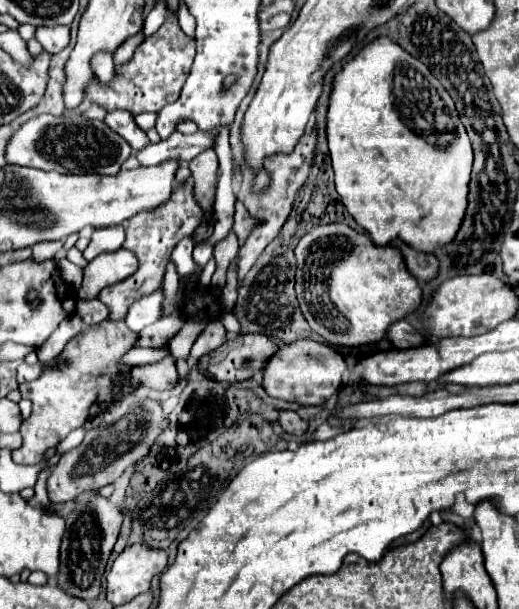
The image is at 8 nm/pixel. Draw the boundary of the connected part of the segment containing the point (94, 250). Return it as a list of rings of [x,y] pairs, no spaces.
[[[122,225],[96,229],[90,245],[84,251],[84,257],[88,261],[92,261],[100,253],[116,251],[122,247],[125,237],[125,230]]]

